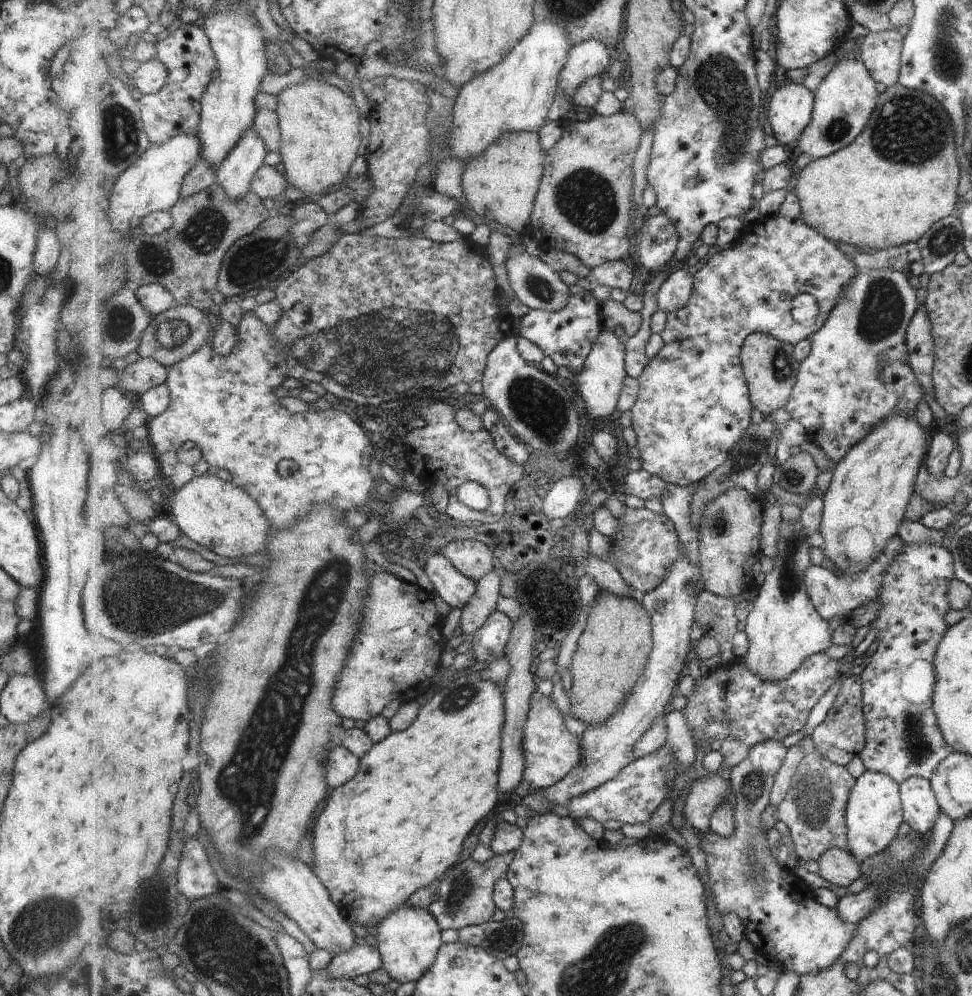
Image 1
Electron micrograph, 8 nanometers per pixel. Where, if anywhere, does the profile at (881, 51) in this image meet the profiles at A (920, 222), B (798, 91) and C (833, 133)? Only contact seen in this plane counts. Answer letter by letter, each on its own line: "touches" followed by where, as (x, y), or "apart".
A: touches (890, 86)
B: apart
C: touches (869, 71)

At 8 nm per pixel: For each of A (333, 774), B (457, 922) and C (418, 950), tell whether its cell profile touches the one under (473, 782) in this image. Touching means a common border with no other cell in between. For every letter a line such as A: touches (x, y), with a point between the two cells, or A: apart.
A: touches (351, 778)
B: touches (435, 893)
C: touches (402, 906)

